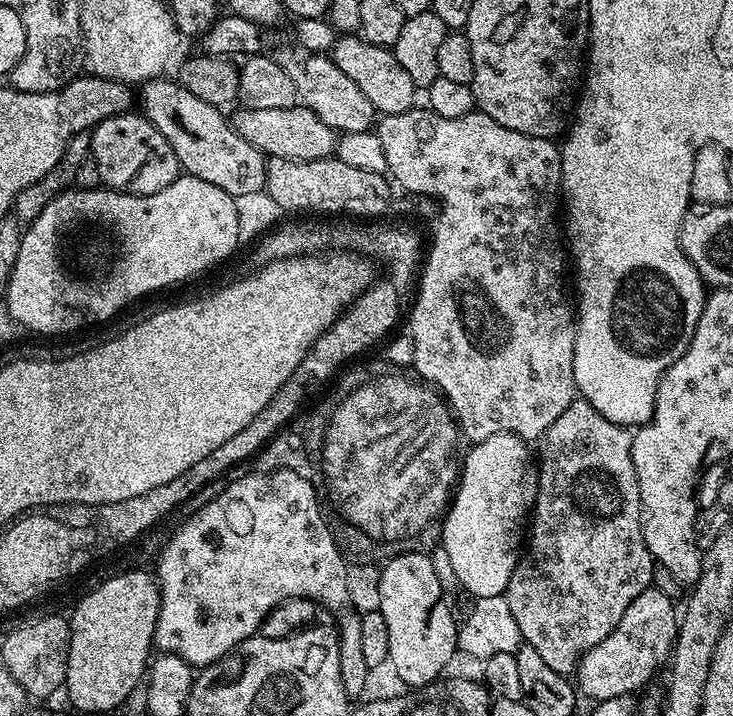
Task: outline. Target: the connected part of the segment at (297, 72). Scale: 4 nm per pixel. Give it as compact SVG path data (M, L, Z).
M295 51L279 53L278 59L286 74L290 74L290 82L294 82L297 101L303 107L318 114L318 118L322 118L322 122L326 122L326 126L333 128L337 134L366 132L377 123L378 113L370 98L366 98L366 94L362 94L362 90L354 86L354 81L346 78L342 70L338 70L331 55Z

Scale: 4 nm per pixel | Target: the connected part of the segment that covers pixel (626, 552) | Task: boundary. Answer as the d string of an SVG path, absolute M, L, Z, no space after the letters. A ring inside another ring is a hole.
M582 398L572 401L562 415L556 419L554 426L544 431L544 435L538 441L540 456L538 452L538 483L536 485L536 504L530 513L530 531L526 536L526 547L522 555L516 561L514 574L510 574L508 591L506 593L510 611L514 614L514 621L518 624L523 643L534 646L538 654L550 666L550 670L558 670L565 674L572 674L576 671L576 665L584 657L584 652L590 650L622 622L622 614L626 614L626 606L642 594L642 590L653 587L654 584L654 561L650 550L644 541L644 530L640 522L640 491L638 490L638 478L632 461L632 437L633 433L625 425L610 422L610 418L602 418L590 402Z

